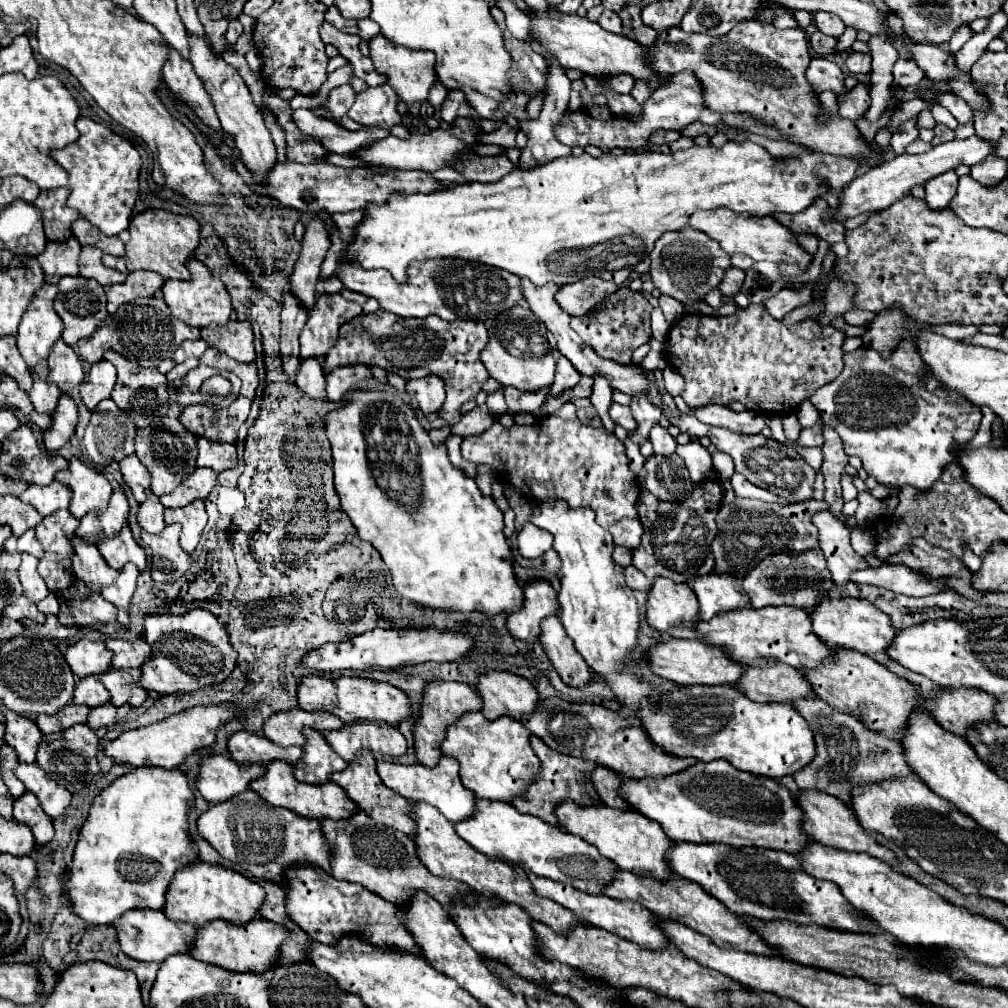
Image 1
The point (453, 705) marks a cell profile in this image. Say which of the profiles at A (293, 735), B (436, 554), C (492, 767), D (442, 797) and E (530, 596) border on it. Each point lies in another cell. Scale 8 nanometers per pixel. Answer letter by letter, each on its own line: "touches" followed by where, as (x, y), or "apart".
A: apart
B: apart
C: touches (452, 724)
D: touches (428, 766)
E: apart

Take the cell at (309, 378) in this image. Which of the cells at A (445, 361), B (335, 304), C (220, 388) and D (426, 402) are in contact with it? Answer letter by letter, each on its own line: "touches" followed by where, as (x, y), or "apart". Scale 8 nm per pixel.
A: touches (322, 367)
B: touches (312, 356)
C: apart
D: apart

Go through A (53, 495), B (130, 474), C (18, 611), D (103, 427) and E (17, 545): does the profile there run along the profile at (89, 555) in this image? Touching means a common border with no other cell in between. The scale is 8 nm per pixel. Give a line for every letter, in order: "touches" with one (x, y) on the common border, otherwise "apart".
A: apart
B: apart
C: apart
D: apart
E: apart

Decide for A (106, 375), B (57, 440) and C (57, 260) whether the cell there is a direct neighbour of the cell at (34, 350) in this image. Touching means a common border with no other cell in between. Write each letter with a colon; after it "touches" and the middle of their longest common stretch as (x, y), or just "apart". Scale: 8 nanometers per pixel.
A: apart
B: apart
C: touches (51, 283)

